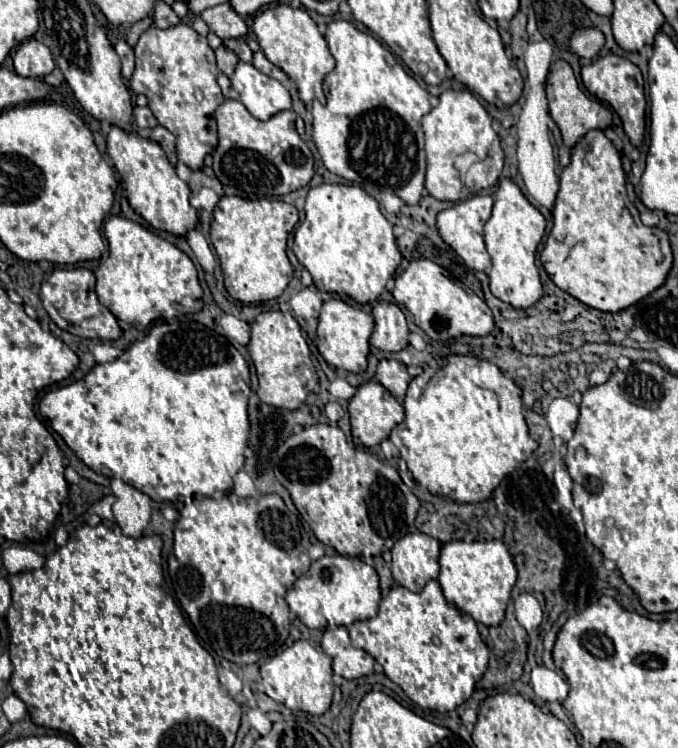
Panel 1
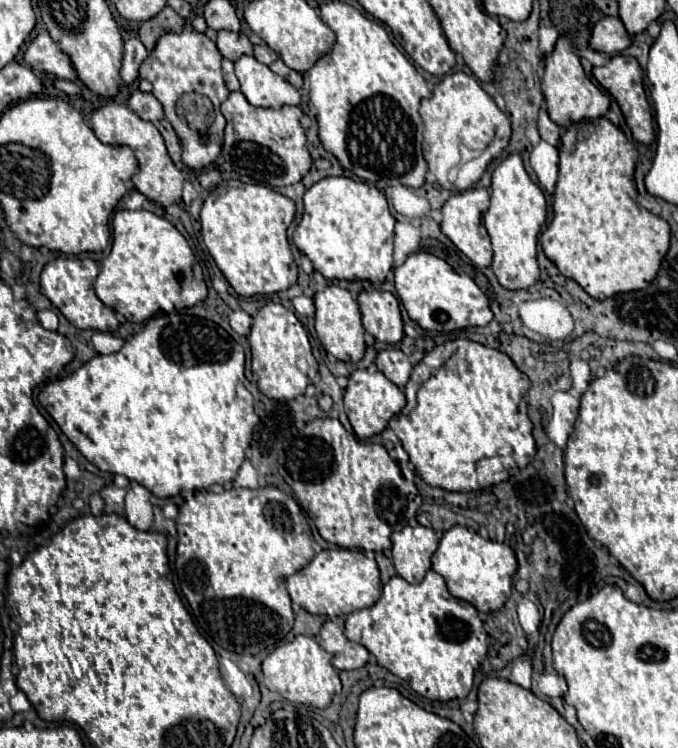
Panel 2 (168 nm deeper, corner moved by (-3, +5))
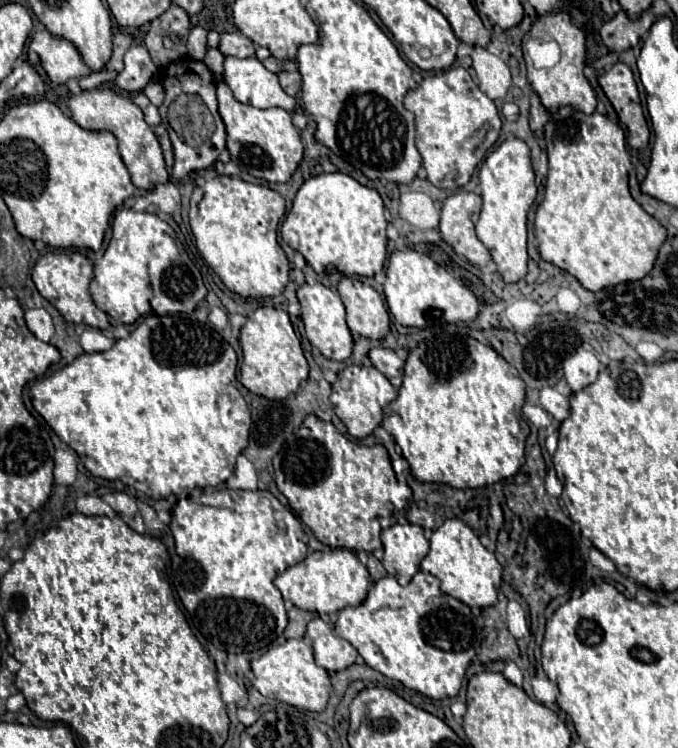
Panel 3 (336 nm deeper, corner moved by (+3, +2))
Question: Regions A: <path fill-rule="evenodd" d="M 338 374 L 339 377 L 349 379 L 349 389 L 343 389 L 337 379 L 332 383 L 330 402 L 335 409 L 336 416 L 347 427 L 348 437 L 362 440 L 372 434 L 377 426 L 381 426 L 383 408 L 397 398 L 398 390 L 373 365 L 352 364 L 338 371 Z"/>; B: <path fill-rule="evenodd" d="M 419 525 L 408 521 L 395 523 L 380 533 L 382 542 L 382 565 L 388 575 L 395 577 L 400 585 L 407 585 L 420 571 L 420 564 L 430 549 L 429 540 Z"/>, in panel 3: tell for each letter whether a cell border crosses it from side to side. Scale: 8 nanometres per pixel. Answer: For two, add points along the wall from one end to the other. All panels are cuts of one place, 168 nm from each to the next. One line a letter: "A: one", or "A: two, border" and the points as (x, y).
A: one
B: one

